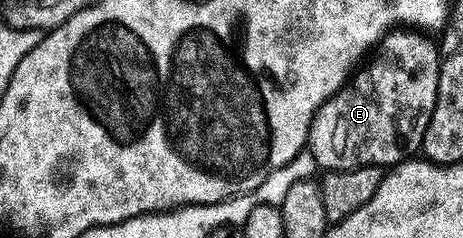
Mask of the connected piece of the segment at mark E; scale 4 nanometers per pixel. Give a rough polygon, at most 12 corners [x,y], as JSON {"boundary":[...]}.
{"boundary":[[389,31],[317,109],[317,168],[423,148],[440,52]]}

